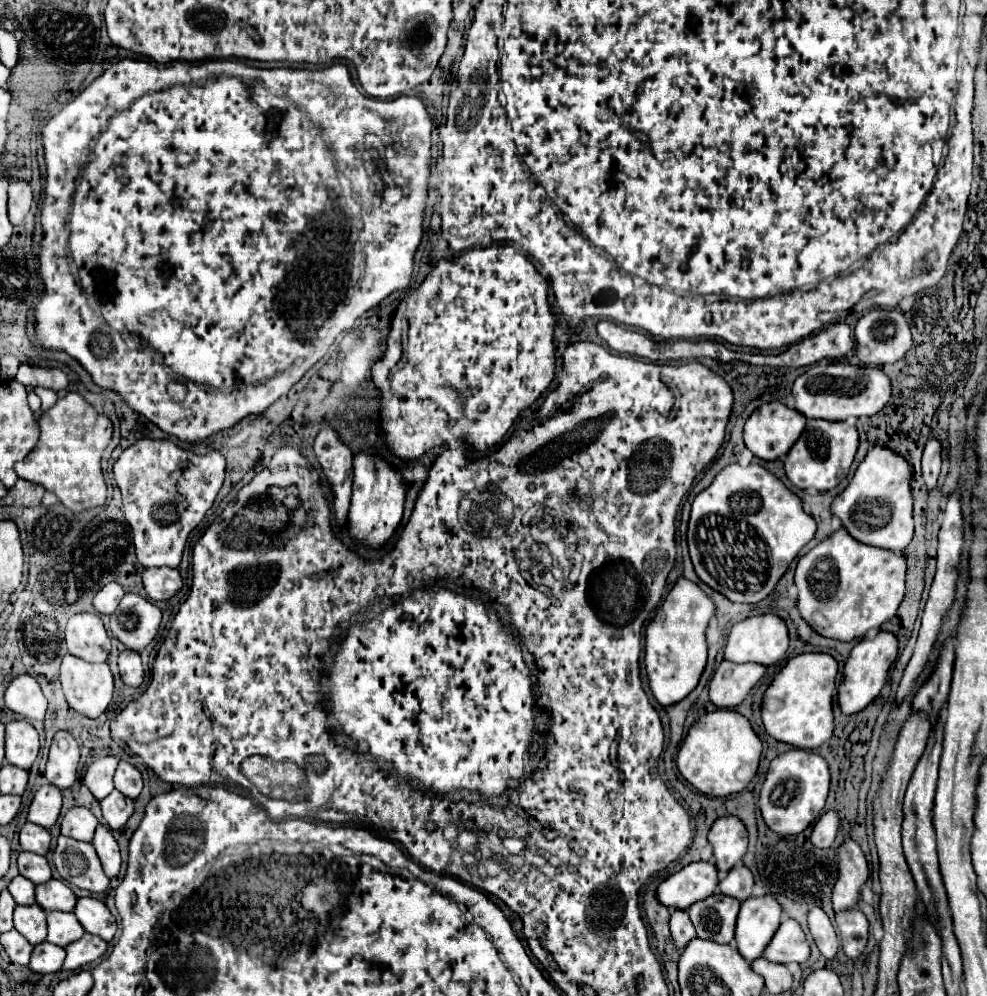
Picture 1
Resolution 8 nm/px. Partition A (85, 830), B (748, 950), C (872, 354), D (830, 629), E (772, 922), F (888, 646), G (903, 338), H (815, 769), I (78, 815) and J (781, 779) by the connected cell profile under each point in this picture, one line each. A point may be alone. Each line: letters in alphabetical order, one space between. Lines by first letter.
A I
B E
C G
D
F
H J

